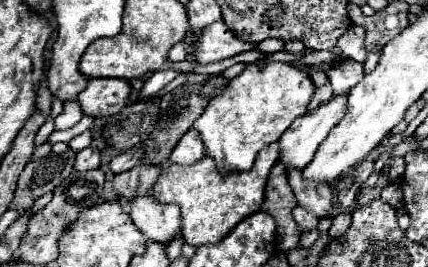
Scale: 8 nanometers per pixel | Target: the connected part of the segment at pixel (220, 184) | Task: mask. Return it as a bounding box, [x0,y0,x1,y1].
[152,143,280,247]

